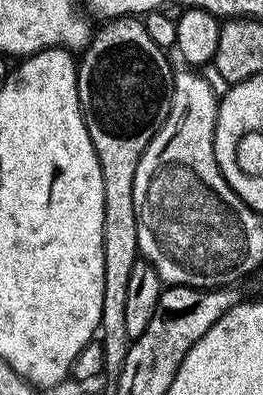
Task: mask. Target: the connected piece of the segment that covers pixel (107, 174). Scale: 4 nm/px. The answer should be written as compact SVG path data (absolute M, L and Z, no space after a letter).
M139 17L114 18L103 23L84 47L78 58L76 83L80 111L90 132L90 140L96 149L98 164L102 168L102 260L106 268L106 280L102 292L102 316L98 338L104 349L104 369L109 375L120 373L126 360L130 339L126 332L126 287L130 285L130 271L141 257L138 248L138 216L134 216L134 172L138 172L138 160L166 120L172 99L172 75L174 66L168 63L169 55L146 32Z

